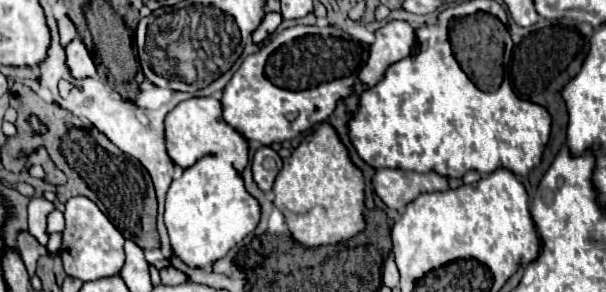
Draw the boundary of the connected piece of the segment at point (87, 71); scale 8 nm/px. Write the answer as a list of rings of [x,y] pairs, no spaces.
[[[74,39],[66,47],[66,65],[70,69],[70,75],[74,75],[74,79],[86,79],[96,75],[94,61],[80,39]]]

